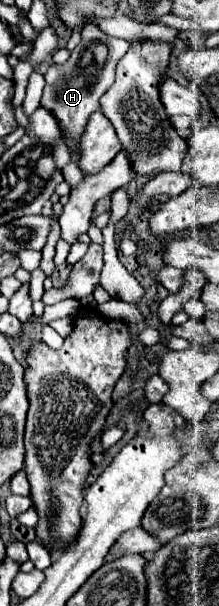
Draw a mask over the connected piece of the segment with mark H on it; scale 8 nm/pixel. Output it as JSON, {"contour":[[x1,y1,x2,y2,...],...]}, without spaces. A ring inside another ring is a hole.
{"contour":[[87,23,85,29,81,31,81,45,77,45,77,49,71,51,71,57,65,65,51,65,45,73,45,89,43,89,43,99,41,105,45,105,47,109,53,109,53,113,57,113,57,119,65,125,65,129,69,129,69,141,73,141,73,149,75,149,75,157,73,161,79,159,79,135,83,133,83,127,89,119,89,115,93,111,99,109,99,99,101,95,113,85,115,81,115,67,119,63,119,59,129,51,129,43,125,39,117,39,111,37,107,33,103,33,97,25],[91,43,105,43,109,53,105,61,95,61,95,55,91,53]]}

